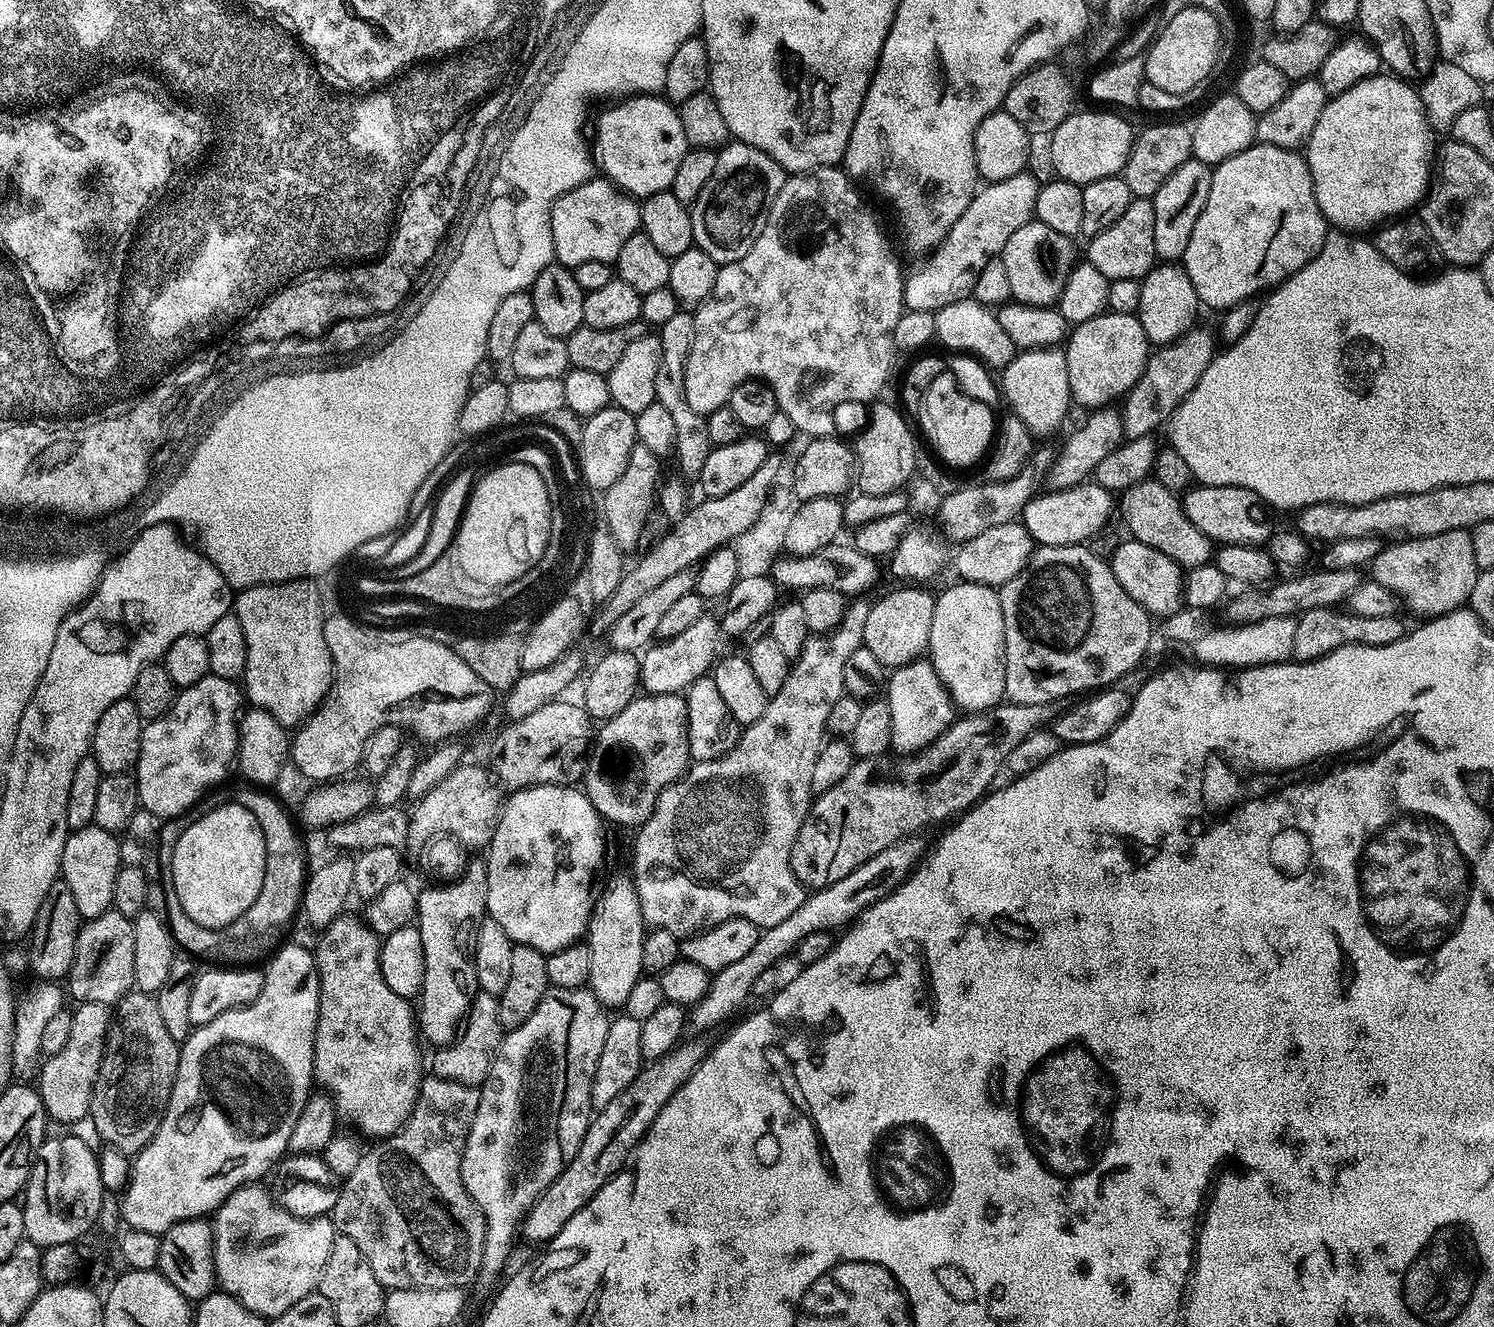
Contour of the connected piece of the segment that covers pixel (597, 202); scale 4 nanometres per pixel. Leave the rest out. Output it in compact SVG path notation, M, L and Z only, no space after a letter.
M593 178L558 197L552 207L550 222L555 263L571 270L584 262L611 265L618 258L618 250L622 250L626 238L640 231L640 204L608 180Z

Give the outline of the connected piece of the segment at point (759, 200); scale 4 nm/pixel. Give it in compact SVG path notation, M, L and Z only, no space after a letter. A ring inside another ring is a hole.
M729 142L717 151L714 174L710 182L702 186L702 194L690 206L694 226L695 247L706 250L719 266L738 262L750 254L750 246L758 242L766 218L770 218L770 206L782 190L786 173L762 150L739 142Z

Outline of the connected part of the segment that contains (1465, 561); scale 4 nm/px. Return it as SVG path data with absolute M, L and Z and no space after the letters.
M1446 530L1446 534L1434 534L1430 538L1414 538L1413 540L1397 540L1381 547L1379 554L1370 565L1371 579L1377 580L1382 586L1400 597L1420 615L1420 618L1444 616L1447 612L1465 607L1472 599L1474 582L1478 569L1474 562L1474 542L1471 531Z

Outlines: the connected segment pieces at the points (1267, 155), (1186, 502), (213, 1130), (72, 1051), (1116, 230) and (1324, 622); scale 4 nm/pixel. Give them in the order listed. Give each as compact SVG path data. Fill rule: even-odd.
M1253 142L1246 150L1234 154L1234 158L1226 158L1212 168L1210 194L1206 197L1206 206L1202 206L1202 214L1198 214L1198 222L1194 225L1194 231L1190 234L1190 242L1186 246L1186 254L1182 263L1186 274L1190 274L1190 282L1194 282L1194 290L1198 294L1201 305L1205 309L1220 308L1219 310L1227 310L1236 304L1241 304L1243 300L1251 300L1267 293L1276 285L1291 278L1296 271L1302 270L1322 250L1323 242L1329 231L1328 219L1322 214L1322 210L1318 206L1318 198L1314 194L1314 182L1310 178L1307 159L1299 151L1291 148Z
M1209 484L1192 486L1183 493L1182 505L1186 518L1209 540L1220 546L1225 544L1260 546L1272 532L1272 524L1268 521L1269 509L1258 494L1245 488Z
M285 943L267 961L267 967L263 969L264 985L258 998L241 1008L226 1010L224 1014L218 1014L214 1022L193 1027L188 1039L183 1041L180 1050L180 1061L178 1062L178 1074L174 1078L174 1086L170 1090L168 1105L164 1111L162 1122L154 1134L151 1142L137 1152L131 1161L131 1175L128 1177L127 1185L123 1189L123 1198L119 1201L118 1211L123 1223L134 1231L148 1231L162 1234L170 1226L174 1226L183 1220L195 1220L207 1217L215 1213L222 1201L234 1190L259 1181L259 1176L271 1173L281 1160L285 1159L288 1152L290 1134L294 1134L294 1122L298 1122L298 1114L306 1106L308 1097L314 1088L314 1073L312 1063L314 1062L314 1038L316 1037L316 1023L318 1022L318 1010L320 1009L320 979L316 969L316 958L311 951L308 952L300 944Z
M90 1002L80 1004L77 1009L72 1012L70 1036L66 1046L58 1054L47 1057L41 1063L38 1073L38 1091L47 1119L52 1122L57 1120L60 1124L76 1124L83 1116L85 1119L89 1115L90 1098L104 1053L104 1039L112 1021L112 1012L107 1004Z
M1133 198L1130 207L1114 226L1102 230L1102 234L1087 241L1086 260L1111 282L1115 280L1143 280L1151 268L1155 268L1158 257L1154 250L1154 206L1151 199Z
M1328 607L1306 609L1295 617L1294 650L1292 660L1317 660L1342 646L1357 644L1358 646L1390 646L1390 642L1398 642L1406 634L1406 627L1399 615L1386 618L1368 618L1366 614L1358 614L1344 608Z

